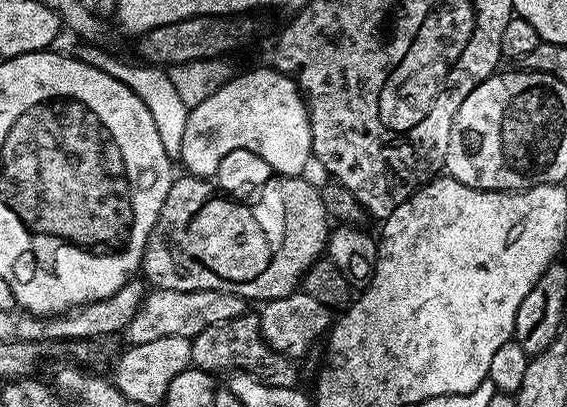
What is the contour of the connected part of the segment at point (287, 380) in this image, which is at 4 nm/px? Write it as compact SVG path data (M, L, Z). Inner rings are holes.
M246 311L240 317L226 319L226 323L218 323L214 327L206 327L192 342L192 365L205 369L207 373L219 375L223 369L227 371L243 371L254 375L259 381L274 387L293 388L296 381L296 365L287 353L276 353L266 343L260 330L260 319L255 312Z

